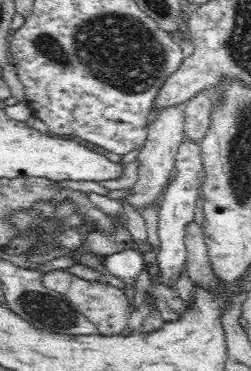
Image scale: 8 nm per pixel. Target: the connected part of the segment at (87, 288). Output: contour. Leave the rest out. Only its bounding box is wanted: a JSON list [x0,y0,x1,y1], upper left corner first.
[41,269,131,335]

